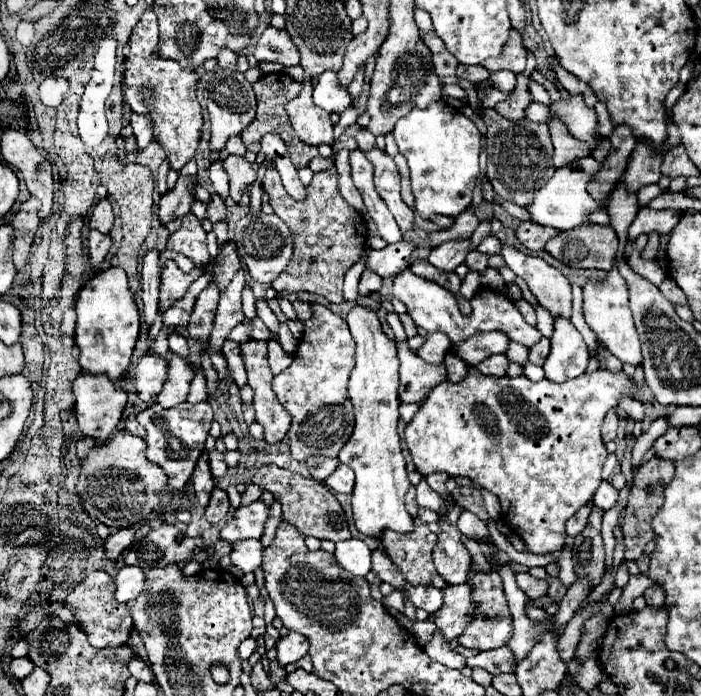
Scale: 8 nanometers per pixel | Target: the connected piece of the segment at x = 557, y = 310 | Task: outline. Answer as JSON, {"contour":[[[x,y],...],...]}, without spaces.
{"contour":[[[502,245],[502,257],[506,265],[522,277],[532,293],[536,295],[538,303],[546,307],[554,317],[570,317],[572,309],[572,291],[568,279],[544,259],[518,251],[512,245]]]}

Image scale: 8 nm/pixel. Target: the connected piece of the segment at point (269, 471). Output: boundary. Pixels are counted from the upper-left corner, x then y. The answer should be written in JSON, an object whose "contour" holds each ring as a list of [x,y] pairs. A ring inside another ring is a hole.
{"contour":[[[264,465],[254,471],[252,483],[256,483],[262,489],[272,491],[272,495],[282,503],[282,517],[296,523],[304,535],[312,535],[318,539],[330,539],[334,543],[352,537],[340,503],[330,493],[330,489],[322,485],[320,481],[306,479],[290,469],[280,469],[278,465]]]}

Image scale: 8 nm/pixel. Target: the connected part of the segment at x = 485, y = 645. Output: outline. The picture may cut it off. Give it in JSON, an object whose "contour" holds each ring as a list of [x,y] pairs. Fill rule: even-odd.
{"contour":[[[472,565],[468,583],[474,587],[474,599],[480,605],[480,609],[476,611],[476,619],[460,635],[460,645],[472,647],[472,649],[478,649],[478,651],[496,649],[496,647],[506,645],[506,641],[510,641],[510,633],[512,633],[512,617],[510,617],[508,601],[504,597],[502,579],[500,579],[498,571],[492,571],[492,573],[476,573],[476,567]]]}

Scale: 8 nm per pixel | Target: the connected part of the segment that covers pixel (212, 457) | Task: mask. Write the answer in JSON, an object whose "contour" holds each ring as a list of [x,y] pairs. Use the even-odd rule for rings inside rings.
{"contour":[[[216,449],[210,451],[210,453],[208,453],[208,463],[210,463],[210,471],[212,471],[214,477],[222,477],[222,475],[226,475],[228,465],[226,465],[224,455],[222,455],[220,451],[216,451]]]}

